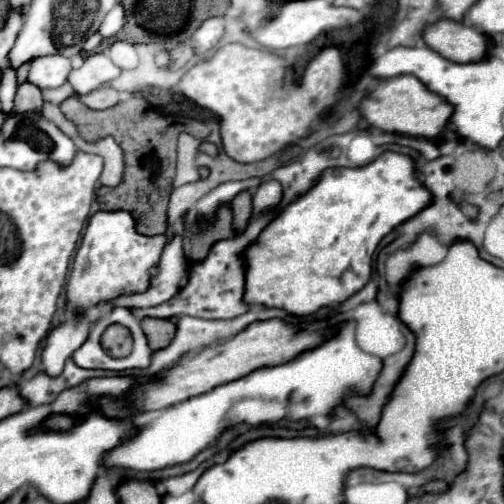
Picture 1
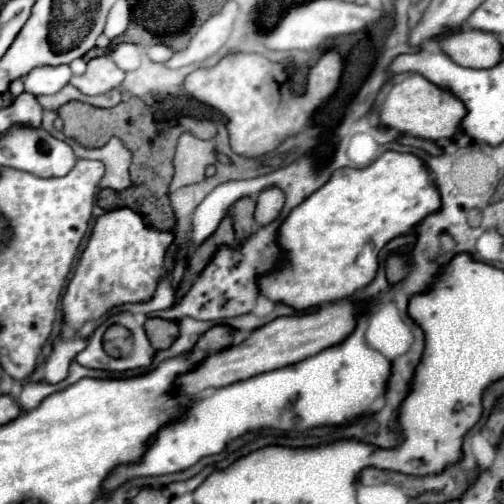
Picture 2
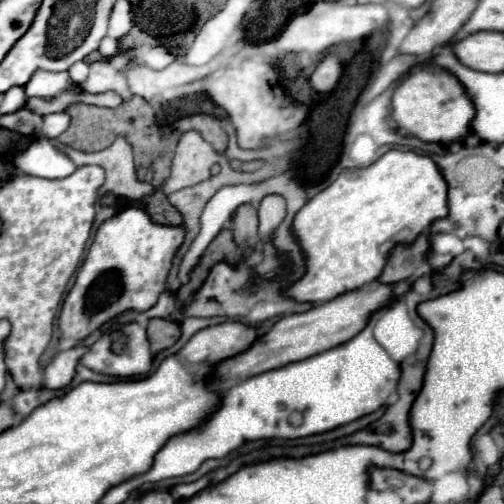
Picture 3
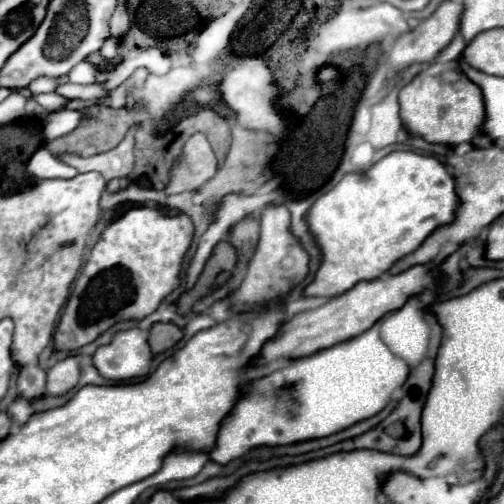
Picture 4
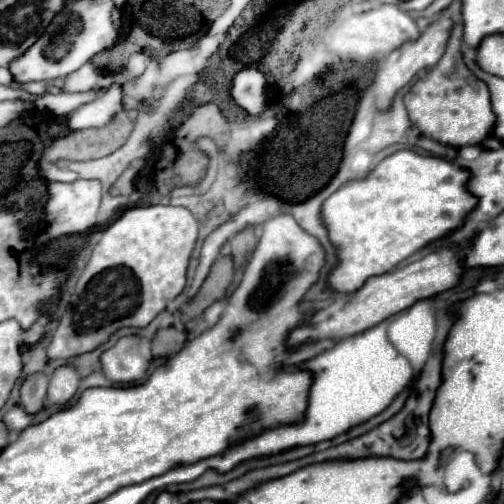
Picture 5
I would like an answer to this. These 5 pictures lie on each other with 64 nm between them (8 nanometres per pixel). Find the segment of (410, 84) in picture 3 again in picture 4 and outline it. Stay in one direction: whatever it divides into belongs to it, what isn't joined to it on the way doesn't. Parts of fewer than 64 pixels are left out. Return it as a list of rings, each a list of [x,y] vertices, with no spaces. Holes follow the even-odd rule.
[[[450,60],[446,64],[430,64],[428,70],[416,74],[412,82],[398,92],[398,104],[400,118],[410,134],[420,136],[426,142],[456,146],[460,142],[470,142],[482,130],[484,102],[476,84],[472,84],[462,72],[448,70],[460,70],[458,62]]]

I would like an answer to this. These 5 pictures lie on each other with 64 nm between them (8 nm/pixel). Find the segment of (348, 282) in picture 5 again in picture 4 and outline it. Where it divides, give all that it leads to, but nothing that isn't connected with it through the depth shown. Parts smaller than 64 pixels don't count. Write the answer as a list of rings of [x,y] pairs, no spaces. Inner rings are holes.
[[[396,150],[362,174],[346,174],[306,212],[306,224],[322,252],[322,262],[314,280],[304,288],[304,296],[332,298],[348,292],[358,282],[380,278],[396,260],[414,252],[436,226],[452,222],[456,206],[458,196],[454,192],[454,180],[448,168],[434,156],[416,154],[412,150]]]

